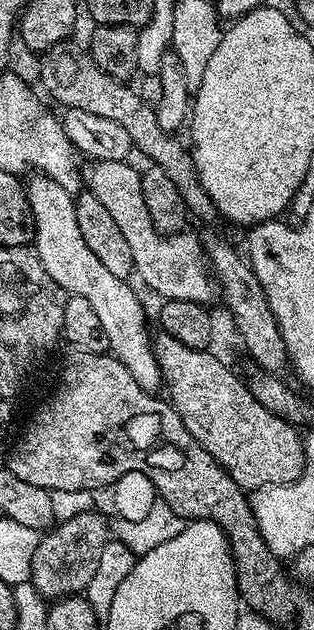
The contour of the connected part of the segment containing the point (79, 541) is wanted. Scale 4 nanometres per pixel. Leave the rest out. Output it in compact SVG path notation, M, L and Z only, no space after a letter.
M93 509L78 513L64 522L57 522L47 533L41 534L40 543L34 550L32 575L30 582L38 594L45 600L64 599L67 595L84 593L90 585L90 579L97 572L101 560L102 547L110 539L110 527Z

